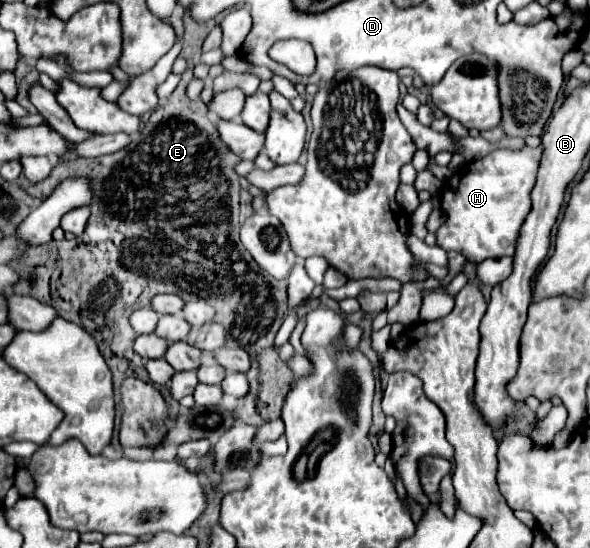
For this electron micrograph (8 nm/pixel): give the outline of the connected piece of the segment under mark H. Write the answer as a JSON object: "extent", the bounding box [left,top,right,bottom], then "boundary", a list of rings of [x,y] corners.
{"extent":[436,146,542,262],"boundary":[[[524,146],[520,150],[510,150],[510,148],[498,148],[490,152],[488,156],[480,160],[472,160],[466,164],[466,168],[460,170],[458,182],[456,174],[450,176],[444,186],[442,186],[442,198],[440,198],[440,208],[444,204],[444,214],[446,222],[438,228],[436,240],[438,246],[444,250],[456,250],[468,258],[468,262],[482,262],[486,258],[502,258],[502,256],[512,256],[514,254],[514,240],[518,236],[518,230],[530,212],[530,190],[536,182],[536,170],[538,170],[538,160],[540,160],[542,148]]]}

